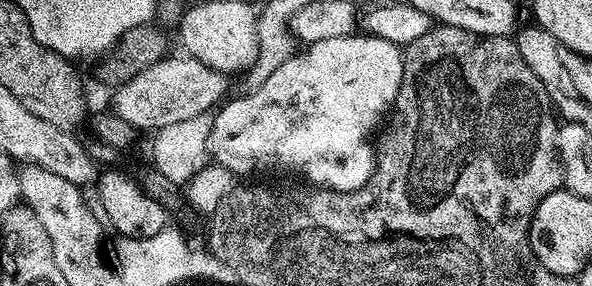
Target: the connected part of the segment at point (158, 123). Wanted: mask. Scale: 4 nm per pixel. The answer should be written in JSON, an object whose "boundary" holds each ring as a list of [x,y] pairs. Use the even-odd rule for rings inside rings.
{"boundary":[[[170,54],[165,59],[155,62],[155,66],[147,66],[147,70],[143,70],[143,74],[135,74],[135,78],[131,78],[131,82],[116,89],[114,96],[117,97],[114,98],[112,107],[119,118],[125,119],[135,130],[141,130],[141,128],[160,130],[172,123],[186,121],[197,115],[208,113],[226,99],[225,91],[228,90],[229,84],[225,81],[226,73],[222,69],[207,66],[188,54],[180,55]]]}

